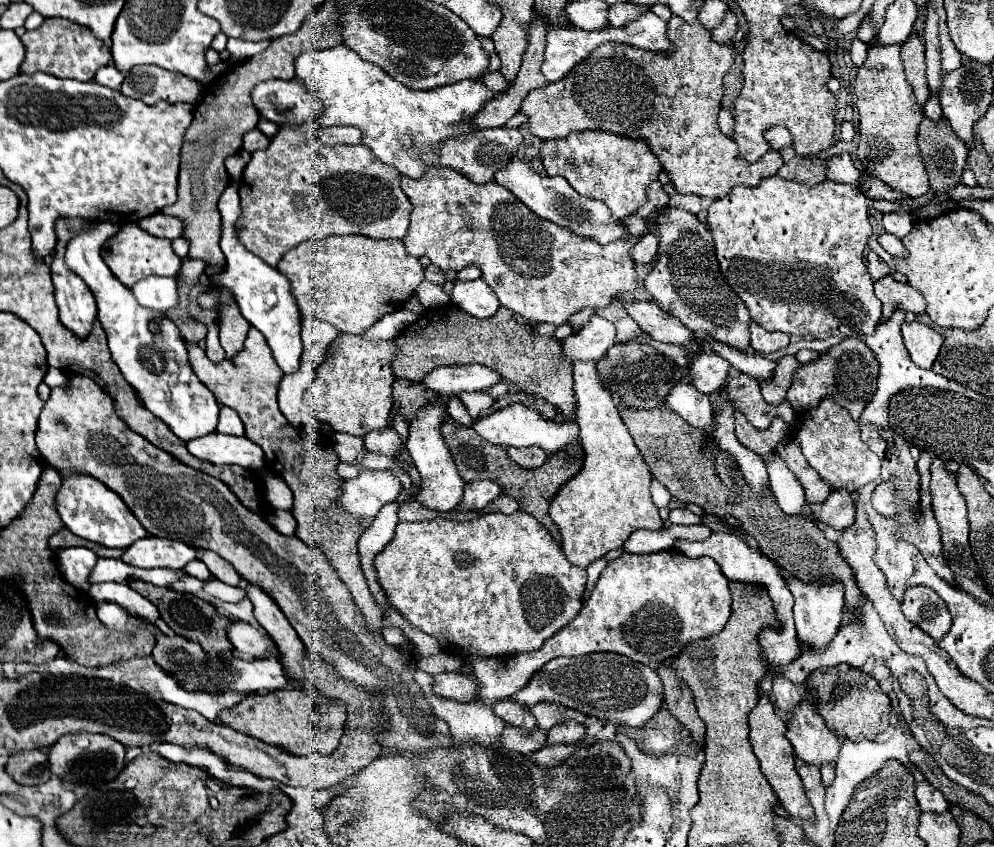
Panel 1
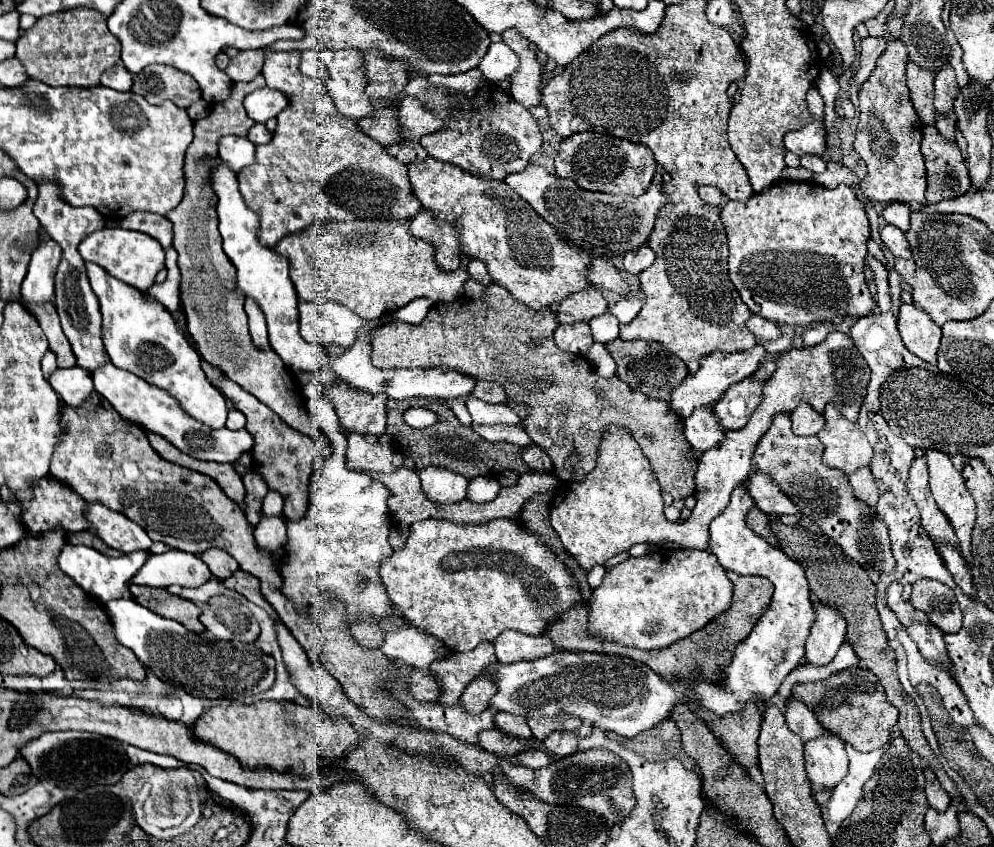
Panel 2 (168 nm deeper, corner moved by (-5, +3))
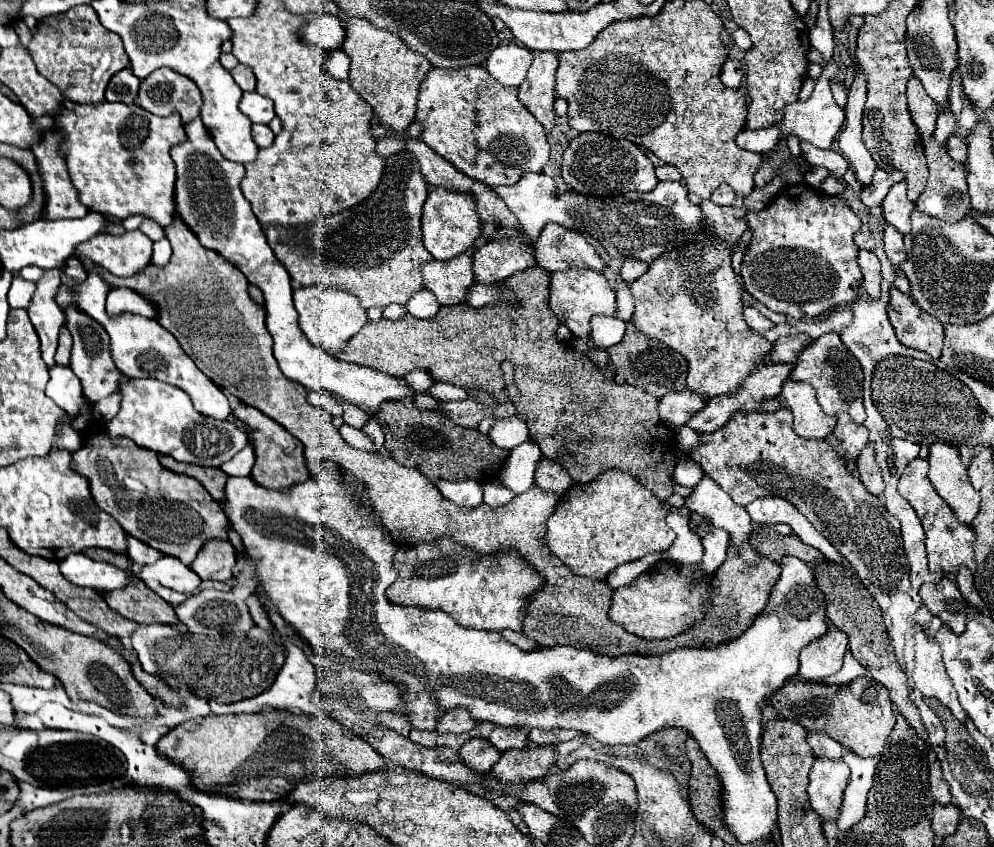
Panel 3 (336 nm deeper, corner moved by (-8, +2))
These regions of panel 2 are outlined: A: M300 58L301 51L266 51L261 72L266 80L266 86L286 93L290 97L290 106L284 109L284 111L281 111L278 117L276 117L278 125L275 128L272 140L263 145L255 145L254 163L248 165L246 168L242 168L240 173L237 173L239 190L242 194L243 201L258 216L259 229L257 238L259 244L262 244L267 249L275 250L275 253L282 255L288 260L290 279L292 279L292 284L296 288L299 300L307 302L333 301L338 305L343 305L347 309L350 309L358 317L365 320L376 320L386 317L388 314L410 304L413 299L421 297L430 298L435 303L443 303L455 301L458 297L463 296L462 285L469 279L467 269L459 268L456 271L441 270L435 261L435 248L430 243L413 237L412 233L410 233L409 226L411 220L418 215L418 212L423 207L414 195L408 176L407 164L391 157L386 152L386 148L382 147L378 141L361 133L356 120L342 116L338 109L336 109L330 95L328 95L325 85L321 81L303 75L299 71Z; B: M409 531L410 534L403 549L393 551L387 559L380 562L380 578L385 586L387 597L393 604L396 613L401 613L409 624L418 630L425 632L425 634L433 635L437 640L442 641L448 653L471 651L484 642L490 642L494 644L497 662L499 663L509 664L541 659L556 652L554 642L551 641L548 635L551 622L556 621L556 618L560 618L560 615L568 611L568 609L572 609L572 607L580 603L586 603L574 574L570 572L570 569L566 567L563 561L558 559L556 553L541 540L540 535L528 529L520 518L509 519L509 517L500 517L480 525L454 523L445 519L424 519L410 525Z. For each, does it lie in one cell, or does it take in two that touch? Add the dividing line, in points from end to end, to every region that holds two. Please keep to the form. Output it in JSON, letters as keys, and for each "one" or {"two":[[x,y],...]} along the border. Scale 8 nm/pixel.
{"A":{"two":[[410,220],[390,221],[364,218],[348,221],[323,221],[286,236],[275,249]]},"B":{"two":[[547,632],[531,635],[507,629],[494,643]]}}

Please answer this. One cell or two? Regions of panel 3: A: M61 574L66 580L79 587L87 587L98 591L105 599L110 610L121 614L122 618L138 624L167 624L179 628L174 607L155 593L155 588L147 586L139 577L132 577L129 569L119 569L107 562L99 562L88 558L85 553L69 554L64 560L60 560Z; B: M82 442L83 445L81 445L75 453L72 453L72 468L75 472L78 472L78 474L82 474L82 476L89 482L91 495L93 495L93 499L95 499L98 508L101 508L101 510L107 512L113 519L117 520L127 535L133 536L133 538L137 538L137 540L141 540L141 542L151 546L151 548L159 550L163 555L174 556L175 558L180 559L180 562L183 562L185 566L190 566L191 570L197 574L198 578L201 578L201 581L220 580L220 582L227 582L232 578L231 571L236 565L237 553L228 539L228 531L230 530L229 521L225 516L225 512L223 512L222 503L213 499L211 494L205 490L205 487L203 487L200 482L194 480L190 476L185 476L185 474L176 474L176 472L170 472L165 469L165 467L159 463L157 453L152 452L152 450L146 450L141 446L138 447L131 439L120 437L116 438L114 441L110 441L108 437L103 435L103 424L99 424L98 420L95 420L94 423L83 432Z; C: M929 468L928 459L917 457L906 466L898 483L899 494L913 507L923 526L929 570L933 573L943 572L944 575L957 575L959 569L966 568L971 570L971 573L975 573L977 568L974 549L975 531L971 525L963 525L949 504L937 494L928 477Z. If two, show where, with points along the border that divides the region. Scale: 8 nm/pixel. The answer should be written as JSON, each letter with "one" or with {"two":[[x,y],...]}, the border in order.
{"A":{"two":[[131,577],[124,586],[98,591]]},"B":{"two":[[227,539],[220,537],[208,539],[197,551],[190,565]]},"C":"one"}

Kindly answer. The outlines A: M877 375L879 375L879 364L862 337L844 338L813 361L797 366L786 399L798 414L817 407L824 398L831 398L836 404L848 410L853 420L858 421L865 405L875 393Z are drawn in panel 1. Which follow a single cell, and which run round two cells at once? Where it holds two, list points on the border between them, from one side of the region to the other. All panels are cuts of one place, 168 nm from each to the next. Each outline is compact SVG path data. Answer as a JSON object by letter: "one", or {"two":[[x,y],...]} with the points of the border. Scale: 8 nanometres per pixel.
{"A":"one"}

